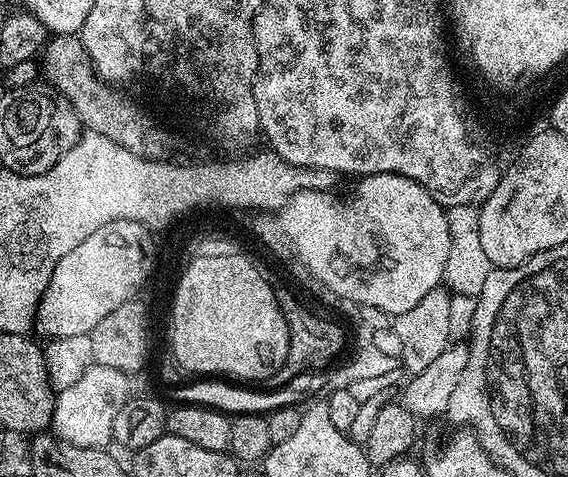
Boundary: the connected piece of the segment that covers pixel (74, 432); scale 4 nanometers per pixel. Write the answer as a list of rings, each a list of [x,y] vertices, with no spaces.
[[[90,366],[70,388],[54,396],[50,423],[52,434],[62,444],[75,444],[80,448],[108,448],[108,443],[113,439],[117,408],[123,406],[131,395],[128,379],[126,372],[110,366]]]

